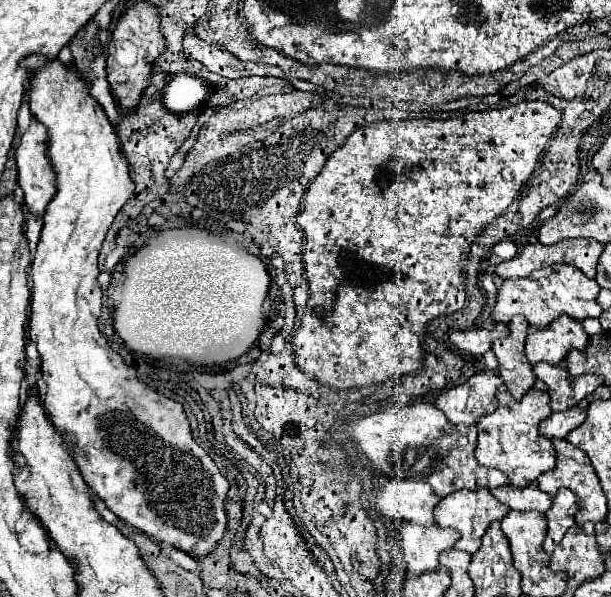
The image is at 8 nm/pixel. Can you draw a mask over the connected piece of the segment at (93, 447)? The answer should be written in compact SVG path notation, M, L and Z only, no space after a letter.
M37 54L27 56L19 64L31 72L29 90L27 90L31 114L41 124L45 124L47 130L49 130L49 156L51 156L51 162L53 162L55 172L57 172L57 194L49 202L47 212L43 216L41 240L37 244L37 252L35 252L35 258L33 258L33 264L31 264L31 272L29 272L29 276L31 276L31 316L29 316L29 328L31 328L31 340L37 344L37 350L39 350L39 356L41 356L41 370L43 370L43 380L45 380L45 386L47 386L45 388L45 396L43 396L45 410L49 412L51 422L53 422L53 426L57 430L69 432L69 434L73 434L77 438L77 444L75 444L75 450L73 450L75 452L75 462L79 464L79 470L81 470L85 482L89 484L89 488L107 504L107 508L117 518L121 518L125 524L129 524L133 528L139 528L143 534L155 538L157 542L165 542L165 544L169 544L169 546L173 546L173 548L177 548L181 552L187 552L189 556L207 556L207 554L211 554L219 546L219 542L221 542L221 538L225 534L225 528L227 528L225 498L227 498L227 492L229 492L229 482L219 472L215 462L207 456L207 452L193 440L191 426L189 426L189 420L187 420L187 416L183 412L183 406L179 402L167 398L167 396L157 394L153 388L149 388L145 382L141 382L137 372L135 372L135 366L125 362L107 344L107 340L101 336L99 326L97 326L97 320L99 320L99 314L101 314L101 286L97 282L97 276L99 276L97 256L99 256L101 244L103 244L103 240L107 236L107 230L113 224L113 218L117 216L121 206L133 194L133 182L131 182L129 172L127 172L127 160L121 154L121 148L119 148L119 142L117 142L117 134L115 134L113 126L109 124L109 118L107 118L105 110L91 96L91 84L81 76L81 72L75 66L63 66L61 60L49 60L45 56L41 56L41 54L39 56Z

